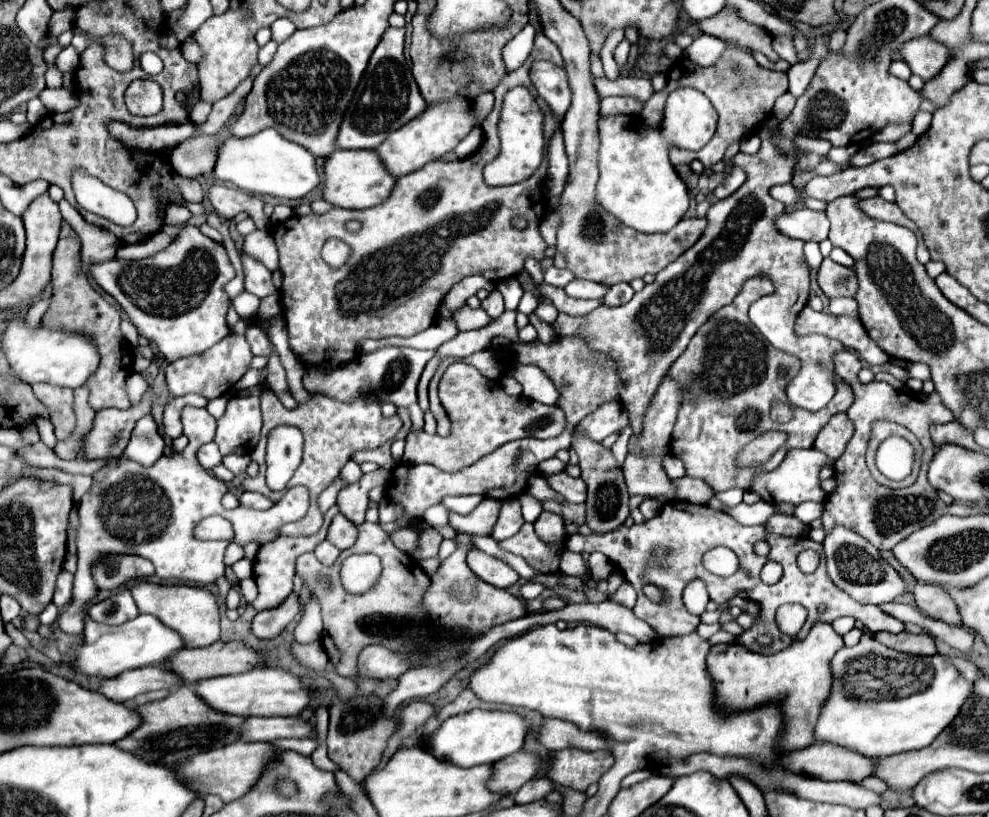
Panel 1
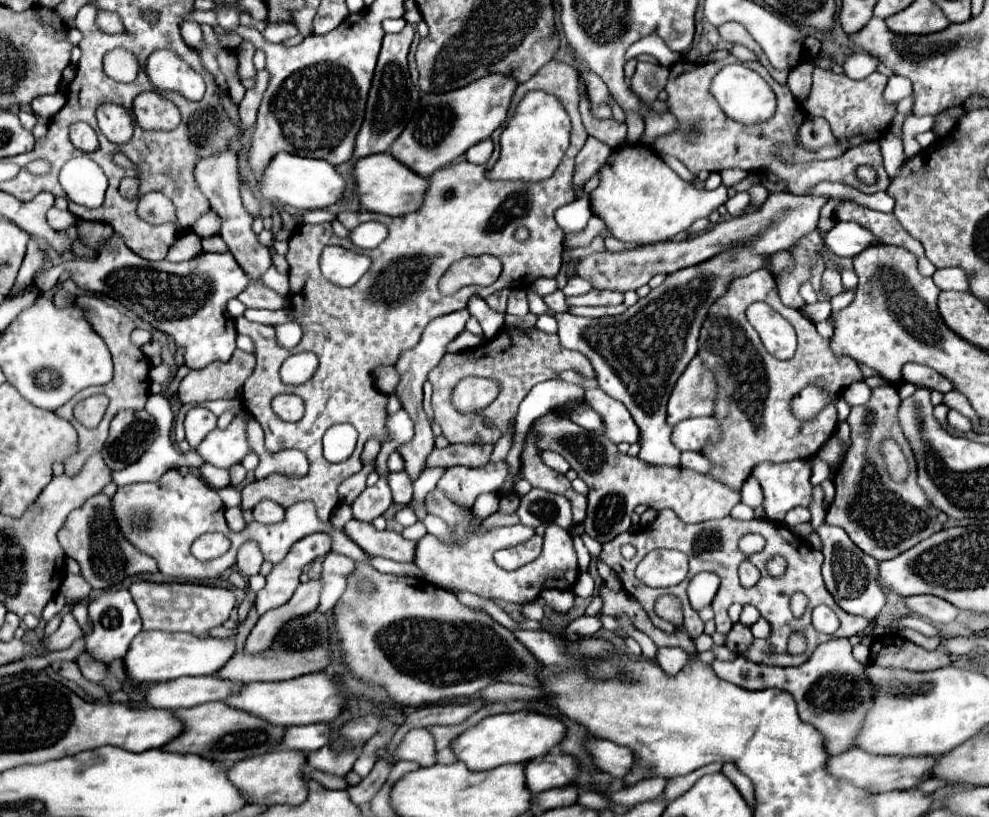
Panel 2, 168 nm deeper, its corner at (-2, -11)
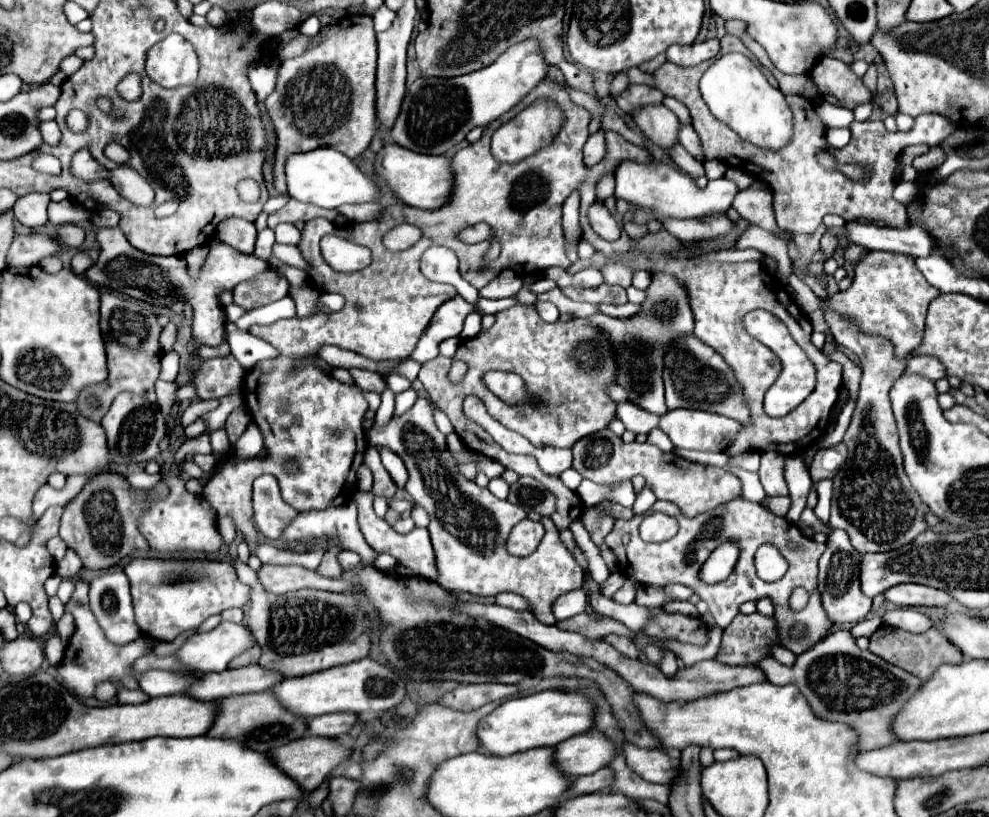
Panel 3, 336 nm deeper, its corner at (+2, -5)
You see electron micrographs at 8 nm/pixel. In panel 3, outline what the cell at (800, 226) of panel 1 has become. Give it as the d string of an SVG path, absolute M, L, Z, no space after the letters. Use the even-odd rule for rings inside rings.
M858 221L846 223L846 241L864 249L880 249L892 253L908 253L912 257L928 257L934 251L934 241L922 227L910 225L906 229L890 229L876 225L862 225Z

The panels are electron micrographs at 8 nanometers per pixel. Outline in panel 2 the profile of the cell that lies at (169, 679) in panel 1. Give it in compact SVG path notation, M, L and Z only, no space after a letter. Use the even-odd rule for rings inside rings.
M216 675L176 679L172 683L156 683L146 693L146 703L160 709L188 709L208 701L224 701L236 695L244 683L220 679Z

